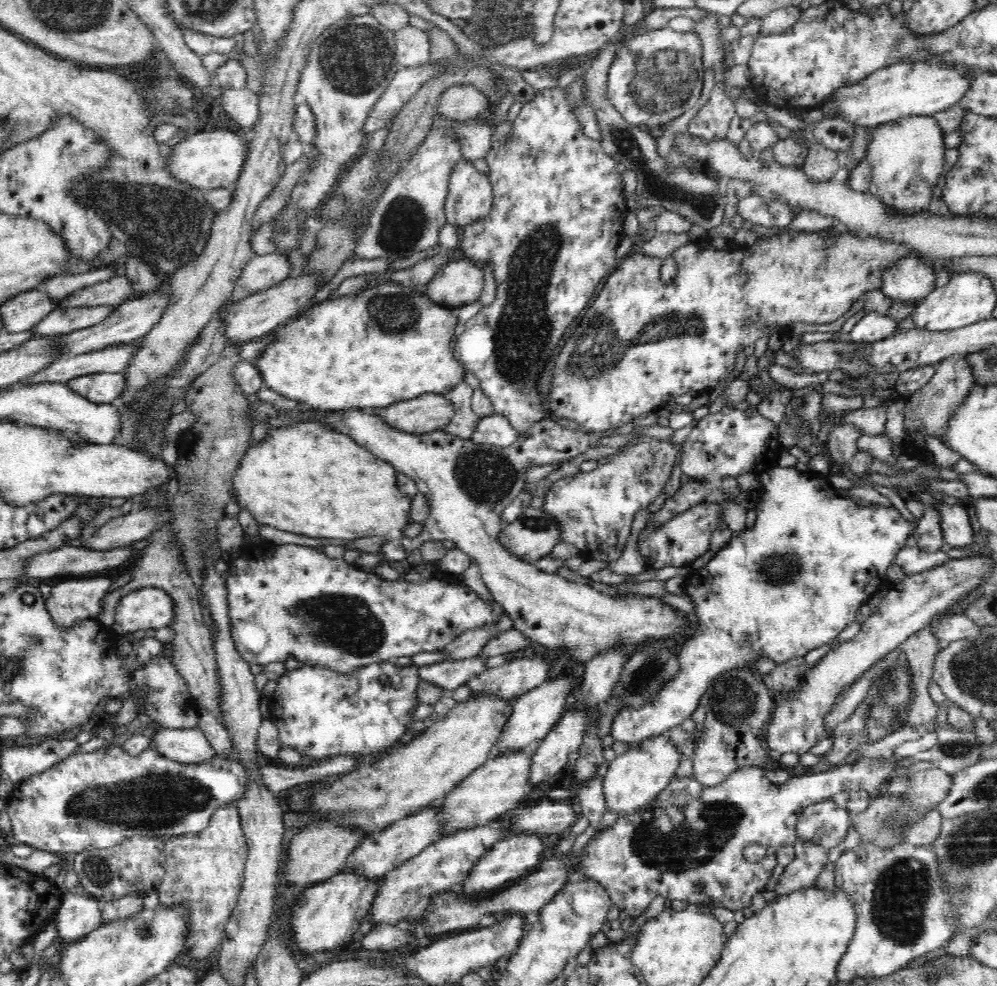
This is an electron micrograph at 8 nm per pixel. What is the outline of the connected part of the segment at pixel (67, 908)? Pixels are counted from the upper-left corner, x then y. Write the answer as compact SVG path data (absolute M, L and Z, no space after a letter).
M62 892L55 919L58 937L68 945L84 938L102 922L102 901L94 895L80 892Z

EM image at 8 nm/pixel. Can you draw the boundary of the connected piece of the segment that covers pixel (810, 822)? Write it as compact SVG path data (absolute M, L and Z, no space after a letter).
M832 798L803 808L795 828L797 840L805 846L817 846L829 851L844 842L850 830L850 815L846 808L838 807Z

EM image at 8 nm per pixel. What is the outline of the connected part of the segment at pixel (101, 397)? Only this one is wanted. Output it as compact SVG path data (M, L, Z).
M121 372L80 376L68 382L68 387L80 396L96 403L112 403L121 398L126 386L126 376Z

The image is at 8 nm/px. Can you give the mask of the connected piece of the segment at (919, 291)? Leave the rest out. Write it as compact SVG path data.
M904 258L882 275L882 291L894 302L915 306L936 288L937 268L920 258Z

